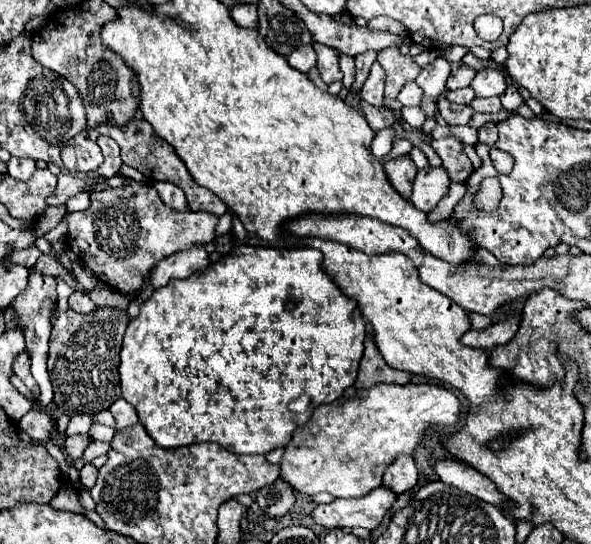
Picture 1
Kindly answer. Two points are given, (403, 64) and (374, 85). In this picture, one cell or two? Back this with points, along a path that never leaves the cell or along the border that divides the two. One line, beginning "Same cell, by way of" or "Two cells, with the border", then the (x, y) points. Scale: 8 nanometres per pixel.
Two cells, with the border (377, 60), (382, 64), (382, 67), (384, 68), (386, 74), (385, 96)

